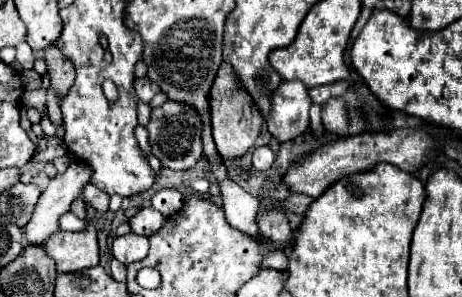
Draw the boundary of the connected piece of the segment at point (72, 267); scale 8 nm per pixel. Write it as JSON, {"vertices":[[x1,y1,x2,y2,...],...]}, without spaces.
{"vertices":[[88,222,86,230,80,232,56,232,46,244,46,252,54,258,58,272,76,272,98,264,98,242,96,228]]}

